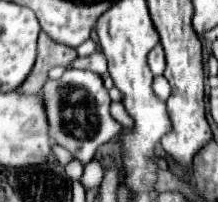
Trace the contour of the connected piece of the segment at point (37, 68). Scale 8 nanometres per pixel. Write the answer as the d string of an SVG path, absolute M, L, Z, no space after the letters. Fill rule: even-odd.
M40 33L40 37L38 37L38 57L36 57L34 69L30 71L30 77L26 77L26 81L16 91L22 93L22 95L38 93L42 89L46 77L48 77L48 71L56 65L68 67L74 57L76 57L74 49L58 45L46 33Z

